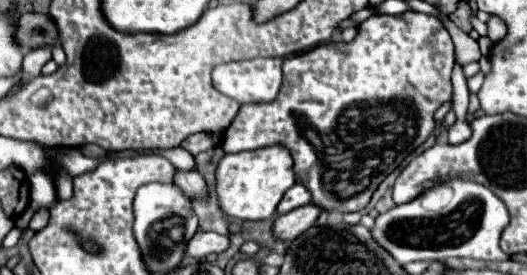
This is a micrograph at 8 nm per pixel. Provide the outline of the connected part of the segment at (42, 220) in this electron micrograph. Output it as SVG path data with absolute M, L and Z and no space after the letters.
M40 209L40 211L36 211L36 213L32 215L32 219L30 219L30 229L32 229L32 231L38 231L38 229L46 227L46 225L48 225L48 219L50 219L48 209Z

